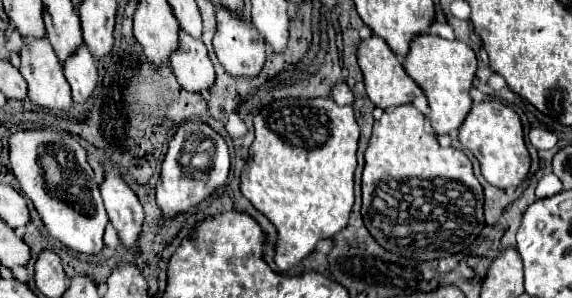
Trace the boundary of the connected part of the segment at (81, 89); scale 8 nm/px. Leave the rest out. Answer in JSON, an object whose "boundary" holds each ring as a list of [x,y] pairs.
{"boundary":[[[82,45],[82,49],[76,49],[76,53],[64,61],[64,75],[70,83],[74,103],[86,103],[98,83],[94,57],[86,45]]]}

